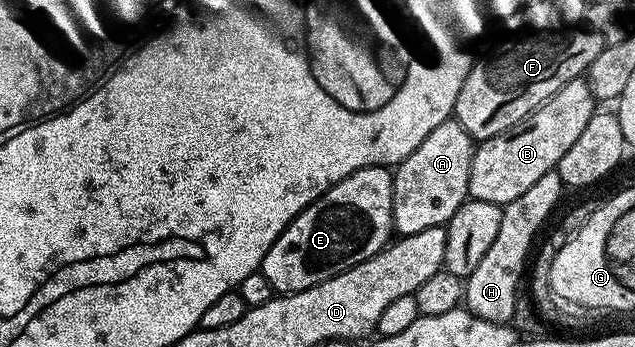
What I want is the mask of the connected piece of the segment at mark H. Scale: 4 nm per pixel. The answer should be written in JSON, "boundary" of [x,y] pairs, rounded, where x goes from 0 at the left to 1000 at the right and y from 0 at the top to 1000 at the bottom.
{"boundary":[[[872,493],[854,504],[844,527],[836,527],[836,539],[830,539],[830,550],[824,550],[824,562],[817,562],[817,573],[792,594],[786,666],[773,697],[773,715],[769,718],[767,735],[761,735],[761,746],[754,746],[754,769],[748,769],[748,781],[742,781],[742,793],[729,810],[732,827],[729,879],[740,902],[754,908],[754,919],[767,919],[787,937],[809,922],[806,914],[814,902],[814,830],[824,821],[830,755],[847,692],[846,669],[850,666],[852,646],[863,631],[865,611],[876,597],[883,553],[887,553],[883,507]]]}

